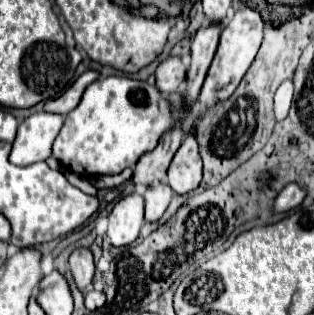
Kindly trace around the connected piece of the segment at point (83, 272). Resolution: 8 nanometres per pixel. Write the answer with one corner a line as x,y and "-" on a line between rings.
76,248
70,254
70,272
74,276
78,290
84,292
84,288
94,278
94,260
92,260
92,252
88,248

